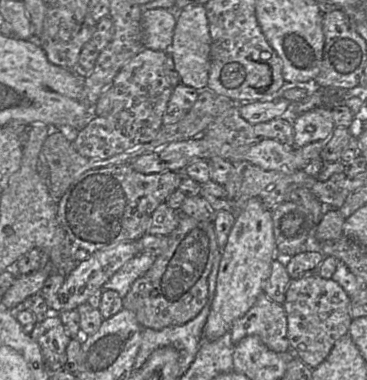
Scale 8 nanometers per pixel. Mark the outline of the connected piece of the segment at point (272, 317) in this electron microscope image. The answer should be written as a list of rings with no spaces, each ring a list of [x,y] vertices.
[[[263,292],[257,297],[254,305],[233,322],[229,334],[234,346],[242,338],[256,335],[272,351],[290,350],[283,305],[270,300]]]

